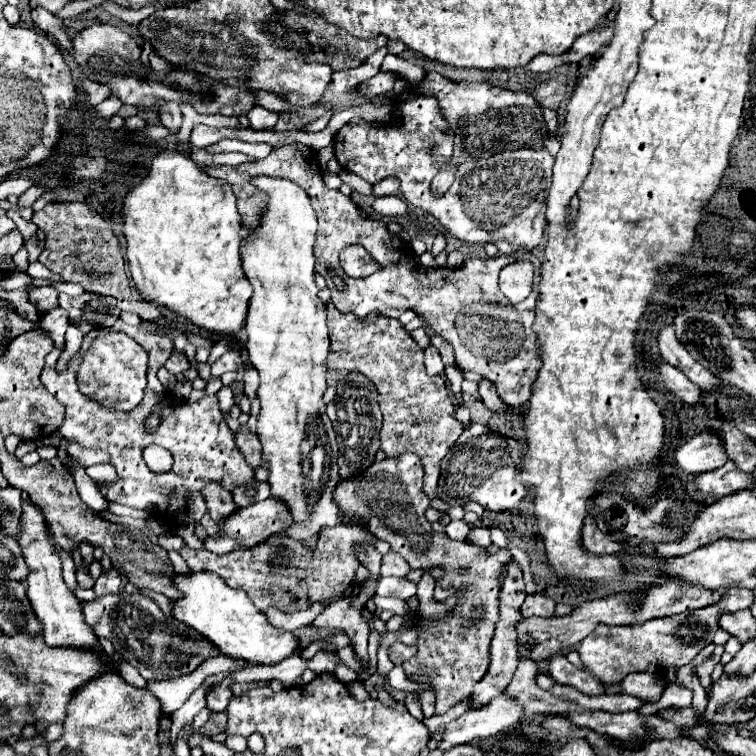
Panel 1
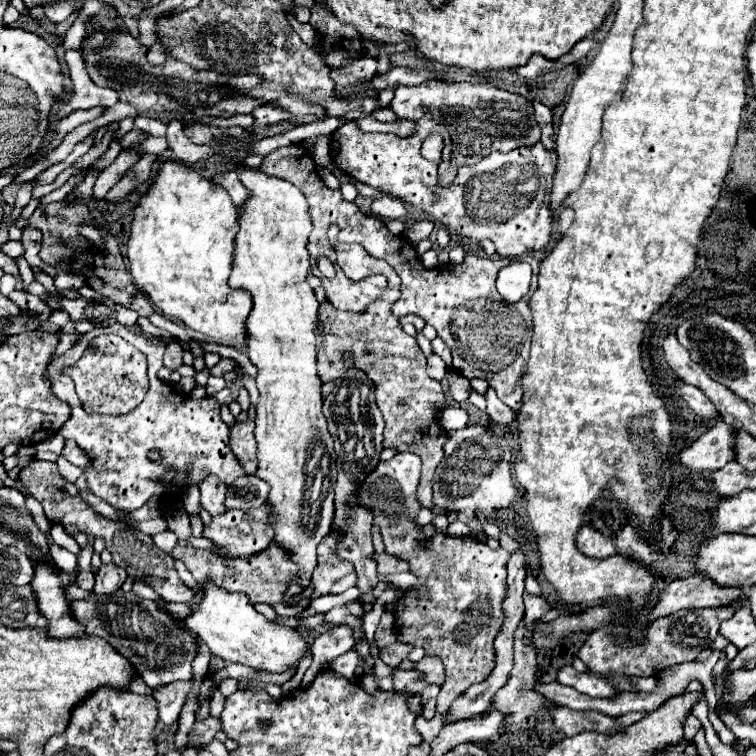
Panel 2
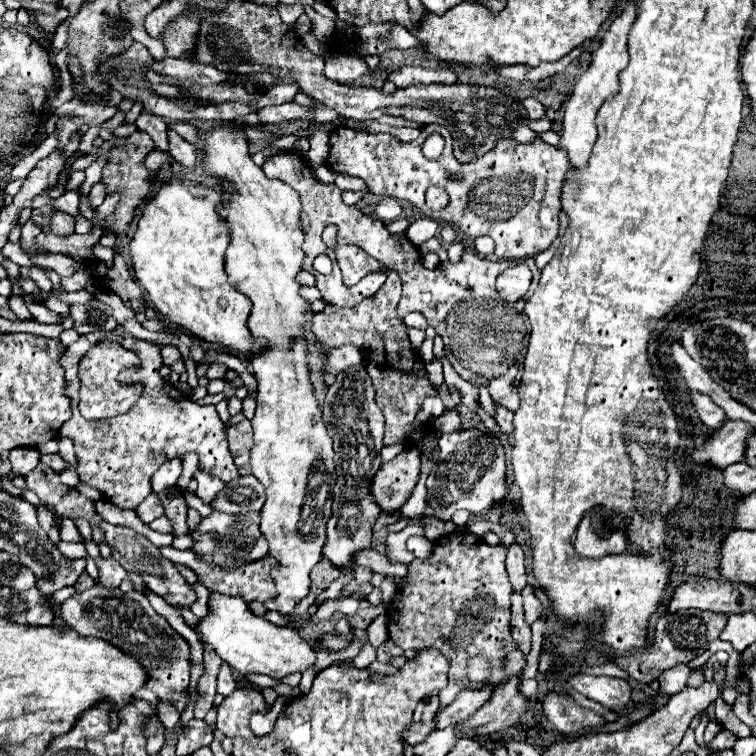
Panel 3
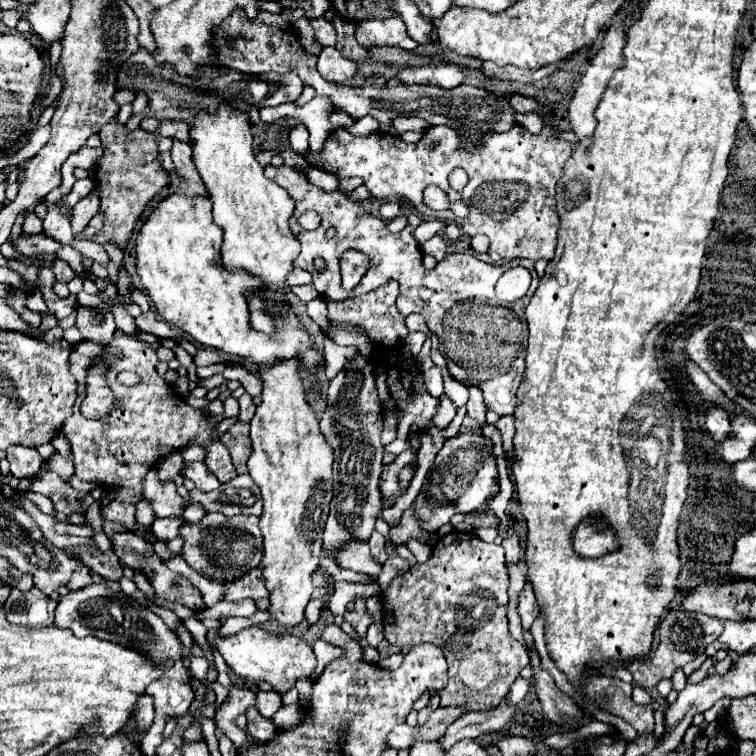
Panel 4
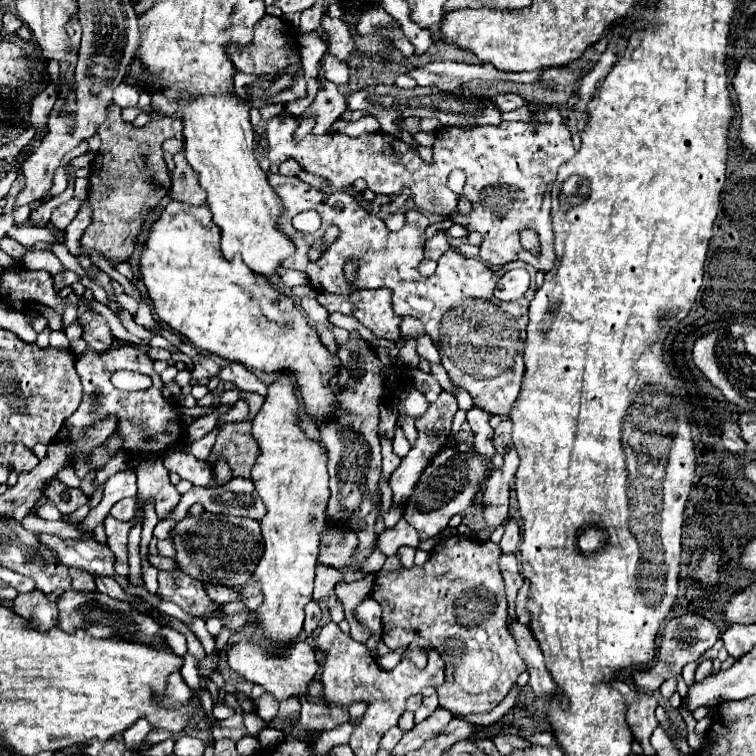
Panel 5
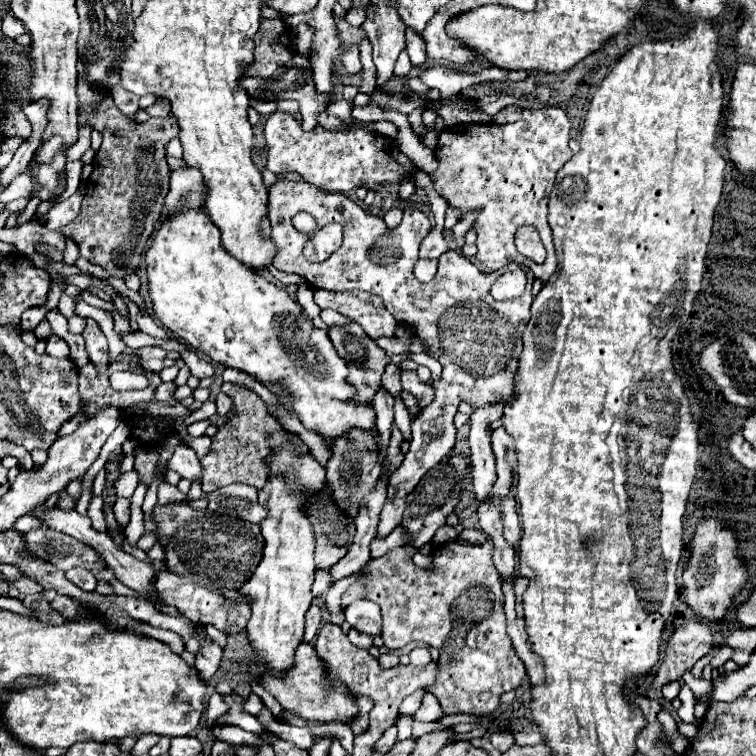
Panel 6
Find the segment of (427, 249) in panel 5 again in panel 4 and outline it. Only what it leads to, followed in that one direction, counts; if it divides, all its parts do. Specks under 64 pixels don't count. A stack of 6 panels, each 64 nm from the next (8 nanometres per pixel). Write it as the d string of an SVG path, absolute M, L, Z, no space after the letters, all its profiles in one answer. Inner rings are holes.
M434 236L428 242L422 244L422 254L432 254L436 260L442 260L446 256L446 242L442 236Z

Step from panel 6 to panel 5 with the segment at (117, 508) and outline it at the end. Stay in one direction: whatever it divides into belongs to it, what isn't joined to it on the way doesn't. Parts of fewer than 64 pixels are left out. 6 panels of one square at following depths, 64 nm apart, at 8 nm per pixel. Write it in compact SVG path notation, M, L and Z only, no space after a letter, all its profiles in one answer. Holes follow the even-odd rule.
M124 498L124 500L118 500L112 506L110 516L114 516L116 520L122 520L122 522L128 522L134 516L134 508L136 508L136 500L134 498Z

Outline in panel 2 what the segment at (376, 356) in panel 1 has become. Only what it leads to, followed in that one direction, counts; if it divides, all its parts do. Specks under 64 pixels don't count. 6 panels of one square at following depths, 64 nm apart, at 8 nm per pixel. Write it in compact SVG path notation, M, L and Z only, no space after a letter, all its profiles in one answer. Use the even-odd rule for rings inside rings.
M332 225L328 231L328 242L334 246L337 265L350 280L362 280L372 274L383 274L388 279L388 288L384 296L372 304L364 314L338 312L330 302L320 306L320 324L324 324L324 338L320 342L318 372L324 382L336 382L348 368L362 370L376 386L376 404L384 414L384 448L394 448L398 452L414 452L422 458L422 482L418 486L418 502L426 508L436 508L432 502L432 480L434 472L444 456L444 444L448 440L446 428L440 424L438 416L446 408L444 388L438 380L426 376L424 354L414 340L408 336L398 318L392 314L390 306L400 297L401 280L384 260L366 260L370 256L360 244L341 244L337 240L339 229Z

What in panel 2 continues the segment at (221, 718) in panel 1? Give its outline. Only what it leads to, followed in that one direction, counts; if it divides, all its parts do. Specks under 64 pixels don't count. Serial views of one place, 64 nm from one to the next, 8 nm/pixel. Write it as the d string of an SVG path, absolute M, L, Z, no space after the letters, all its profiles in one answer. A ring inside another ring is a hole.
M208 716L206 720L194 724L194 728L192 728L192 732L190 732L190 738L188 738L188 746L208 744L208 742L214 738L216 732L220 732L220 720Z

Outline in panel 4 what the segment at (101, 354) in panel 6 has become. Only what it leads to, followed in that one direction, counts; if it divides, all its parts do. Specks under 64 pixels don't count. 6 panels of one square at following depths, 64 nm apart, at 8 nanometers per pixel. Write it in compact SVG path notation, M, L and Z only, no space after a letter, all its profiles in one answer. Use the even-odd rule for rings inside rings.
M76 306L76 328L80 330L84 340L94 340L100 344L108 344L116 332L116 322L112 312L102 312L98 308Z

